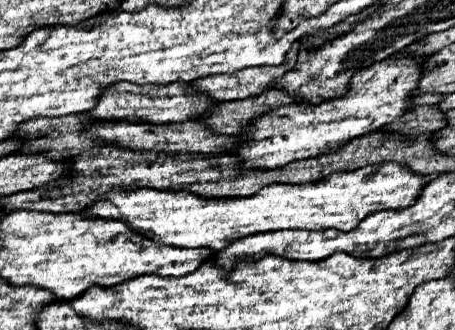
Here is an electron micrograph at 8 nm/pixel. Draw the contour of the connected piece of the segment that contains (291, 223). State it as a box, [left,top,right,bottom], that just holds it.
[81,163,429,249]

